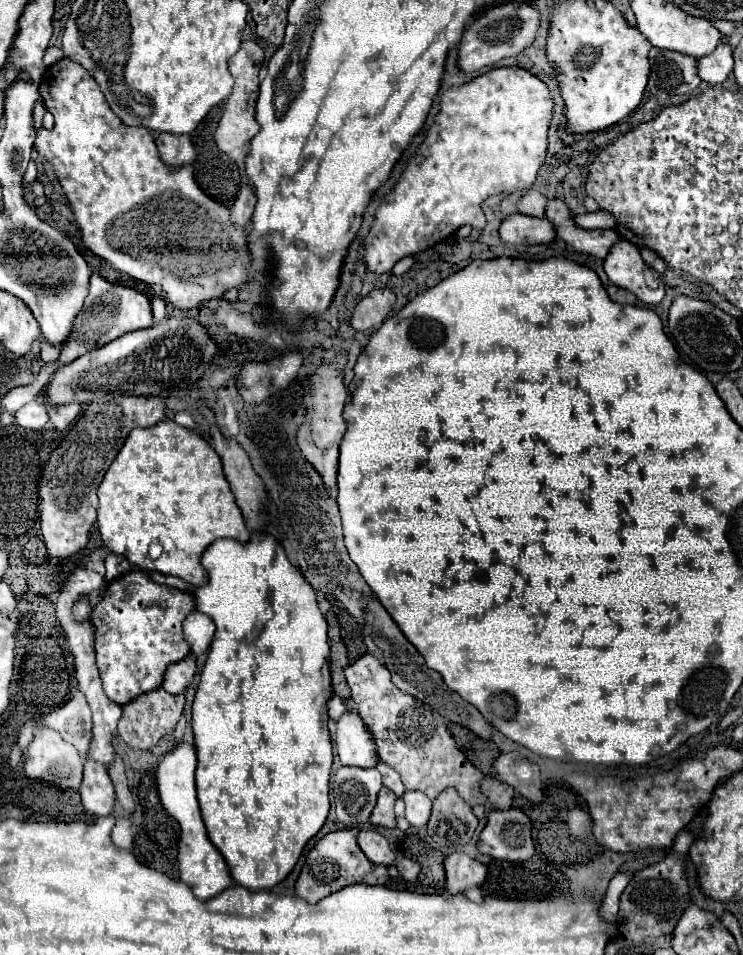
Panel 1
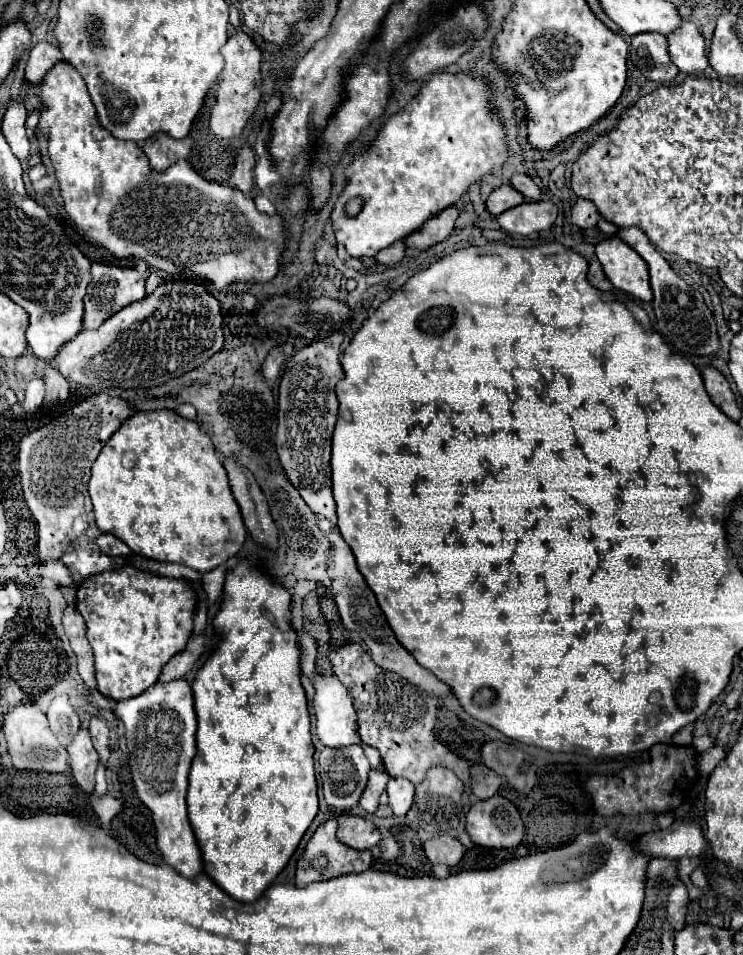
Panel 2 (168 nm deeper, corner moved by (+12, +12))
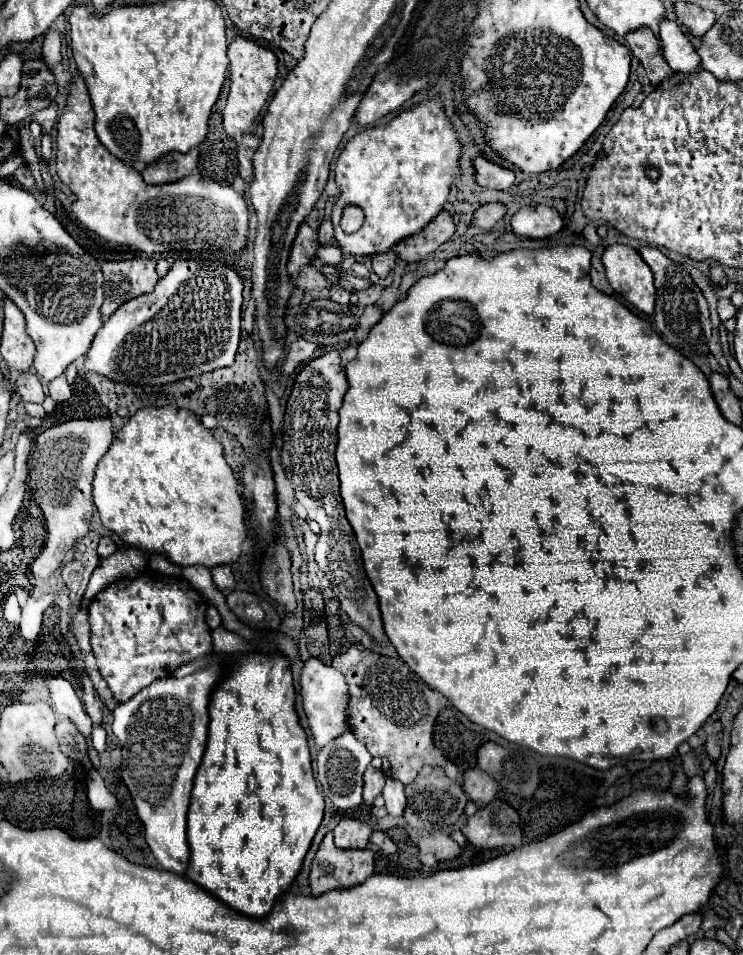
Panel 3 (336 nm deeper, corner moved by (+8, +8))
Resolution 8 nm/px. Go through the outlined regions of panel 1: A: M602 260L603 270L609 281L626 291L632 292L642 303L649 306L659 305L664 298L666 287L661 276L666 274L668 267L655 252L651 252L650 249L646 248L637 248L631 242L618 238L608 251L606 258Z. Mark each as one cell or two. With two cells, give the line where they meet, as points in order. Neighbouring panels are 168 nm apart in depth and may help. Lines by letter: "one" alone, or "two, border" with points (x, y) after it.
A: two, border (639, 248), (638, 251), (641, 257), (661, 274)

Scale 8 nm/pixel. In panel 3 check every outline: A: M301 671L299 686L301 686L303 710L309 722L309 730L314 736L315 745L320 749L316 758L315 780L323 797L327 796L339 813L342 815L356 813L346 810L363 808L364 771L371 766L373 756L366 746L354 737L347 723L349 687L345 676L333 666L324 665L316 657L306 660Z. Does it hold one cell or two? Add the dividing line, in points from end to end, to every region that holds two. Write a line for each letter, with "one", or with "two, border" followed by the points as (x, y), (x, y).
A: two, border (349, 730), (344, 731), (320, 749)

